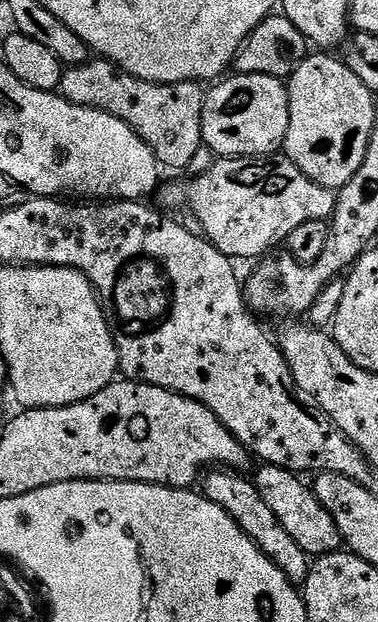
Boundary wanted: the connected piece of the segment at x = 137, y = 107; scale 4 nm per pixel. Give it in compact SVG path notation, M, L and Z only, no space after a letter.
M90 58L84 64L65 67L59 95L83 108L97 108L114 118L122 118L152 147L152 153L165 169L184 168L202 152L202 110L206 88L195 80L177 84L155 84L134 78L114 62Z

